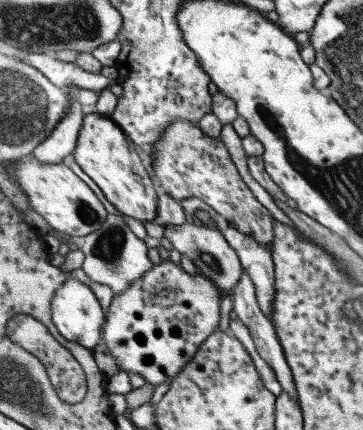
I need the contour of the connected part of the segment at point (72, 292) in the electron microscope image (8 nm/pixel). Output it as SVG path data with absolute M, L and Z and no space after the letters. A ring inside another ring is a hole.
M69 273L66 275L64 284L55 291L49 310L51 310L51 320L55 328L65 340L77 343L90 351L101 340L99 331L104 318L95 295L87 285L69 277Z

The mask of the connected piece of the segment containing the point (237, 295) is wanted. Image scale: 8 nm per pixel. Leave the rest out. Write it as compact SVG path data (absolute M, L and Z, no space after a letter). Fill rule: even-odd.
M242 268L241 274L239 275L239 280L232 288L230 294L233 302L232 311L235 312L237 318L248 328L257 354L272 368L277 382L280 384L282 390L296 400L295 387L288 364L284 359L281 345L277 340L271 321L262 313L257 300L255 300L255 287L251 282L250 276L245 272L245 269Z

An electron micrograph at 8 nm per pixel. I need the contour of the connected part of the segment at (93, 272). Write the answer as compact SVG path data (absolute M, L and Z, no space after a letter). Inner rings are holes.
M106 214L103 224L87 234L79 241L79 250L83 253L83 262L80 266L89 280L106 284L111 288L113 295L120 294L136 278L139 278L151 263L147 259L147 248L143 240L136 238L119 215Z

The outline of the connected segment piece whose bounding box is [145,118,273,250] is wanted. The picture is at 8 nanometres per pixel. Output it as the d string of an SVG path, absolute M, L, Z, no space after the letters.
M170 118L162 138L152 144L152 158L145 165L155 187L158 186L169 198L180 202L195 197L231 222L237 232L272 249L273 218L242 182L219 137L207 137L195 122Z

